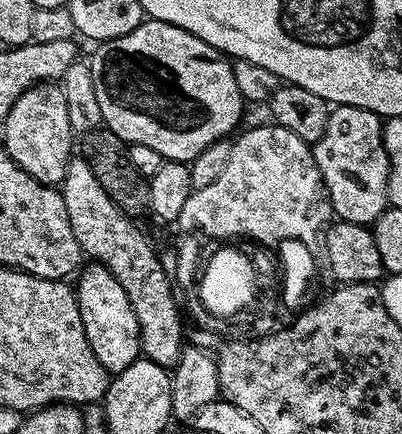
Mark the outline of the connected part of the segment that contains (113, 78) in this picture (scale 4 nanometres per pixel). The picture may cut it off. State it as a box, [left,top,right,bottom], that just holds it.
[90,19,246,162]

